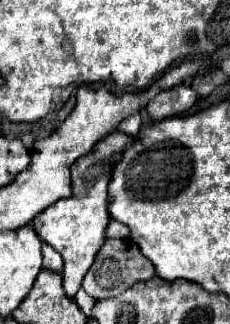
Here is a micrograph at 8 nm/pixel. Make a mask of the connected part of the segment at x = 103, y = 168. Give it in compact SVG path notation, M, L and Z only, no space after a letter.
M112 131L110 135L100 139L90 153L86 153L74 161L74 165L72 165L72 187L74 187L72 195L66 199L60 199L58 203L54 203L50 209L42 211L34 219L36 233L48 245L52 245L56 251L60 251L60 255L64 255L62 277L64 277L64 291L70 299L74 299L76 291L82 285L86 271L94 263L96 253L100 251L100 247L106 239L104 229L110 221L110 215L108 215L108 181L110 181L110 175L112 175L114 163L118 161L120 151L130 143L132 143L132 139L120 131Z

